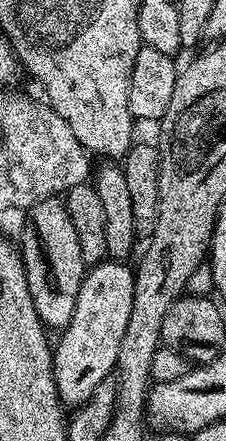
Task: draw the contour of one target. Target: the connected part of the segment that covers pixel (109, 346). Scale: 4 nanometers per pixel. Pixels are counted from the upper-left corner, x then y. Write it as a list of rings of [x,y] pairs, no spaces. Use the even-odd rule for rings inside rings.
[[[104,261],[96,263],[84,274],[83,284],[77,293],[77,305],[73,309],[73,317],[69,325],[64,327],[58,336],[59,344],[53,347],[51,364],[55,370],[55,384],[59,394],[59,402],[67,409],[78,409],[93,397],[93,389],[101,385],[101,381],[112,378],[111,370],[119,363],[121,353],[121,337],[125,337],[125,329],[133,313],[133,297],[137,290],[137,275],[127,268],[123,261]]]

